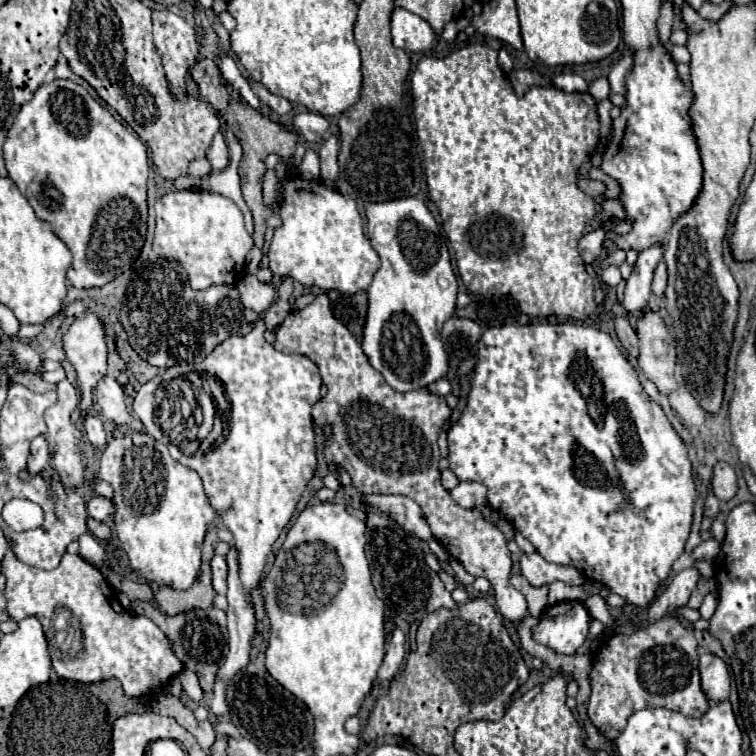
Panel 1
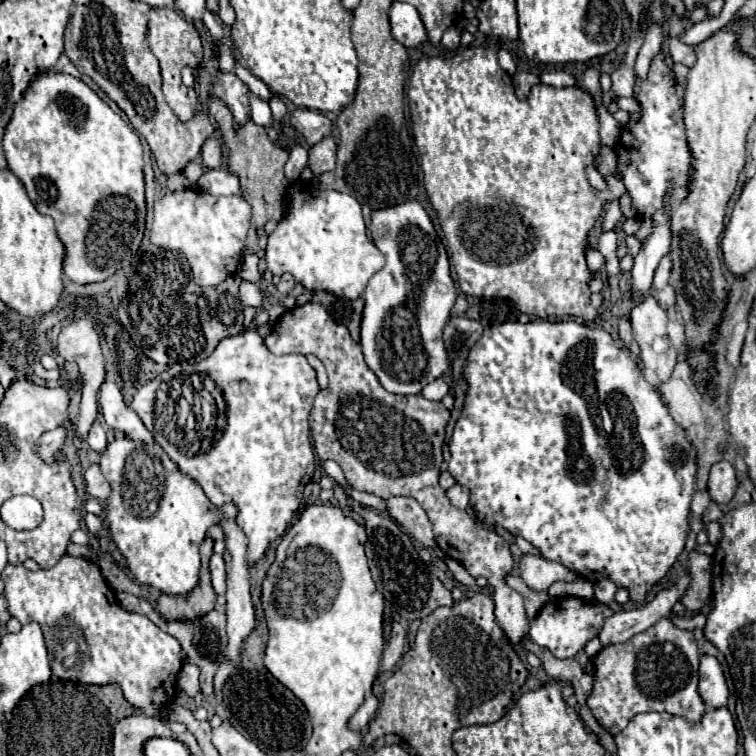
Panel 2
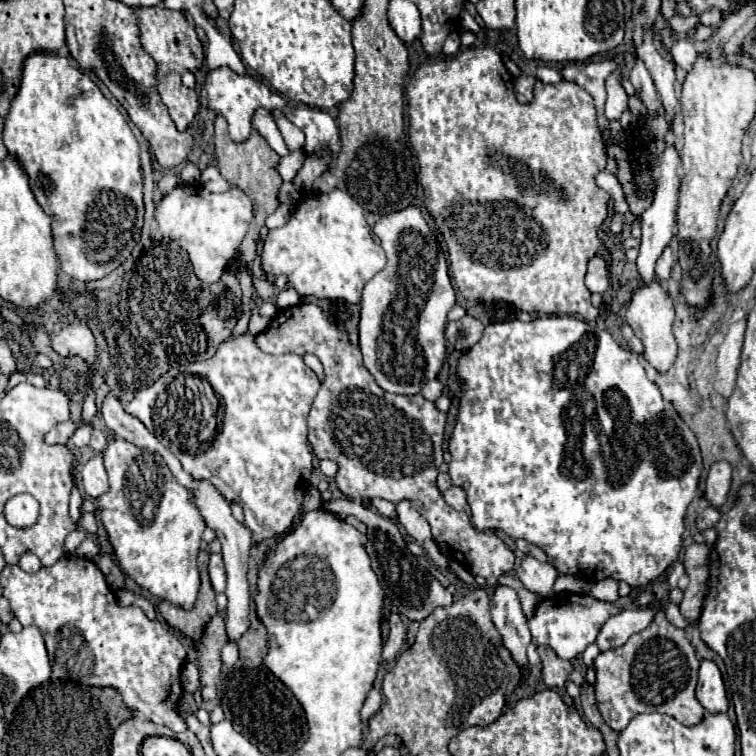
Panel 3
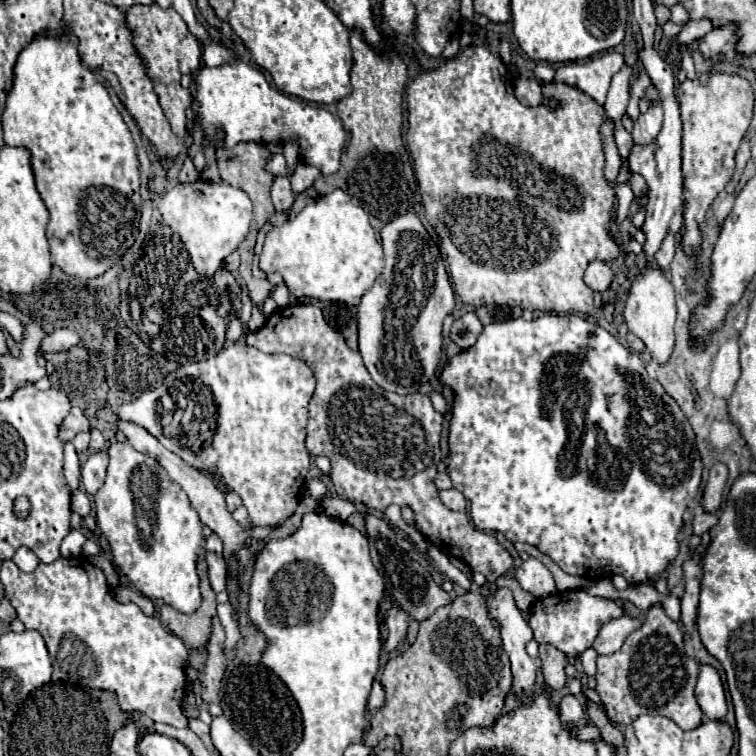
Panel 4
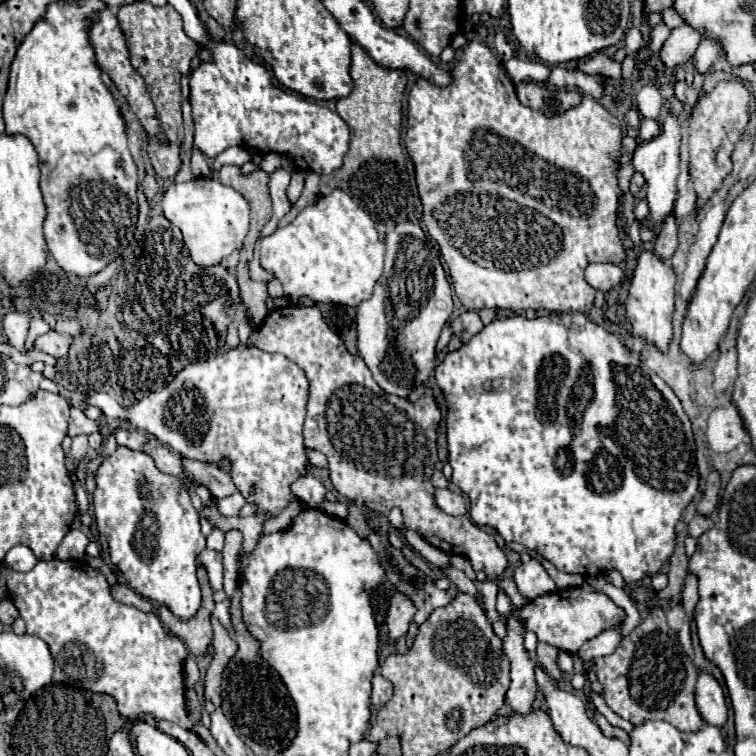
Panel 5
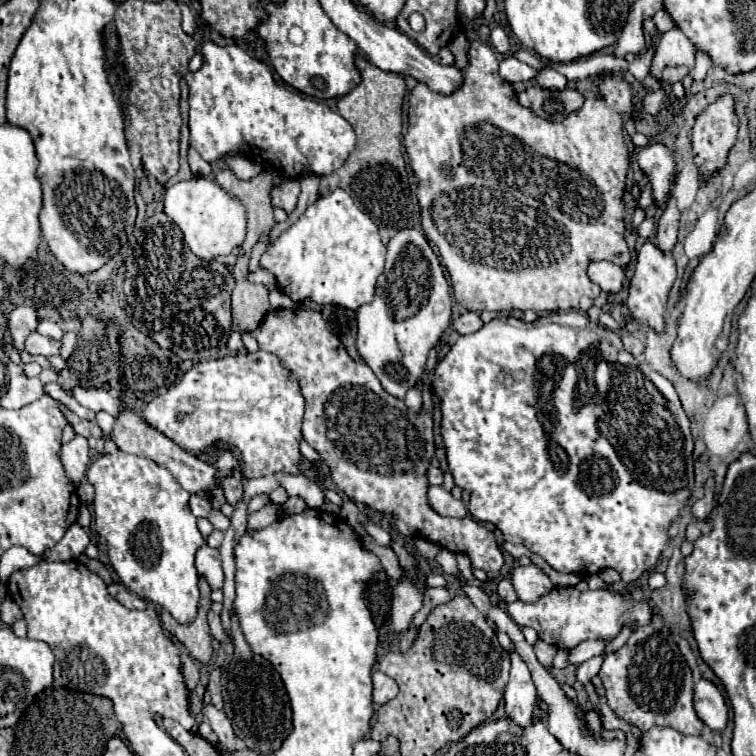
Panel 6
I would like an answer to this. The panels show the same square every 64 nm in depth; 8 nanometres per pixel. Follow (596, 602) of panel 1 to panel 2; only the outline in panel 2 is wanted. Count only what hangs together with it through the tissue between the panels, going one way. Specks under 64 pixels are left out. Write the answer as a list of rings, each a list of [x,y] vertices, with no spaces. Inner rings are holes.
[[[682,574],[670,588],[658,592],[654,600],[650,600],[646,606],[640,606],[636,610],[618,612],[608,618],[604,618],[602,630],[600,630],[600,642],[606,644],[618,644],[628,638],[632,638],[638,632],[648,630],[654,626],[660,618],[666,618],[672,612],[672,606],[684,598],[688,586],[690,586],[690,574]]]

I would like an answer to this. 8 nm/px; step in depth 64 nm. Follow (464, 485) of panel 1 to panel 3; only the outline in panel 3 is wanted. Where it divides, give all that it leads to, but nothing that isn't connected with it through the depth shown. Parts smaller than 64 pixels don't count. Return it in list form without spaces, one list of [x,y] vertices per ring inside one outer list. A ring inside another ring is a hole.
[[[458,486],[448,488],[448,490],[444,492],[444,500],[446,500],[452,508],[456,508],[456,510],[464,510],[464,508],[466,508],[466,492],[464,492],[462,488],[458,488]]]

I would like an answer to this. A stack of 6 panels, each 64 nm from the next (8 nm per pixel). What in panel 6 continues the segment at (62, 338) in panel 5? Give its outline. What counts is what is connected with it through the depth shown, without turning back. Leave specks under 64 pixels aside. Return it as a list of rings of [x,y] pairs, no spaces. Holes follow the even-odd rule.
[[[32,332],[26,338],[26,350],[30,354],[42,354],[42,356],[52,356],[52,354],[60,354],[62,342],[60,340],[52,340],[48,336],[40,336],[38,332]]]

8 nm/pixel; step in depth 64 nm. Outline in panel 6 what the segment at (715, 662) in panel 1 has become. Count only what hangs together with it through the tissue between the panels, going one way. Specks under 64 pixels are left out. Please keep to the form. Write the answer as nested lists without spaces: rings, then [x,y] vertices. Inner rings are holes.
[[[700,678],[694,686],[694,708],[698,718],[712,730],[722,732],[728,722],[728,708],[714,682]]]

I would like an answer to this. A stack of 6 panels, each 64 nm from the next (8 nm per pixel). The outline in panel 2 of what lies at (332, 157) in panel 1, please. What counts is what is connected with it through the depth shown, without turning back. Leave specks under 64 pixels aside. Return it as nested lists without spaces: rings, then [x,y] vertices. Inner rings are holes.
[[[326,136],[322,142],[318,142],[312,150],[310,150],[310,160],[308,160],[310,168],[316,174],[324,174],[324,172],[334,172],[336,168],[336,142],[332,136]]]

